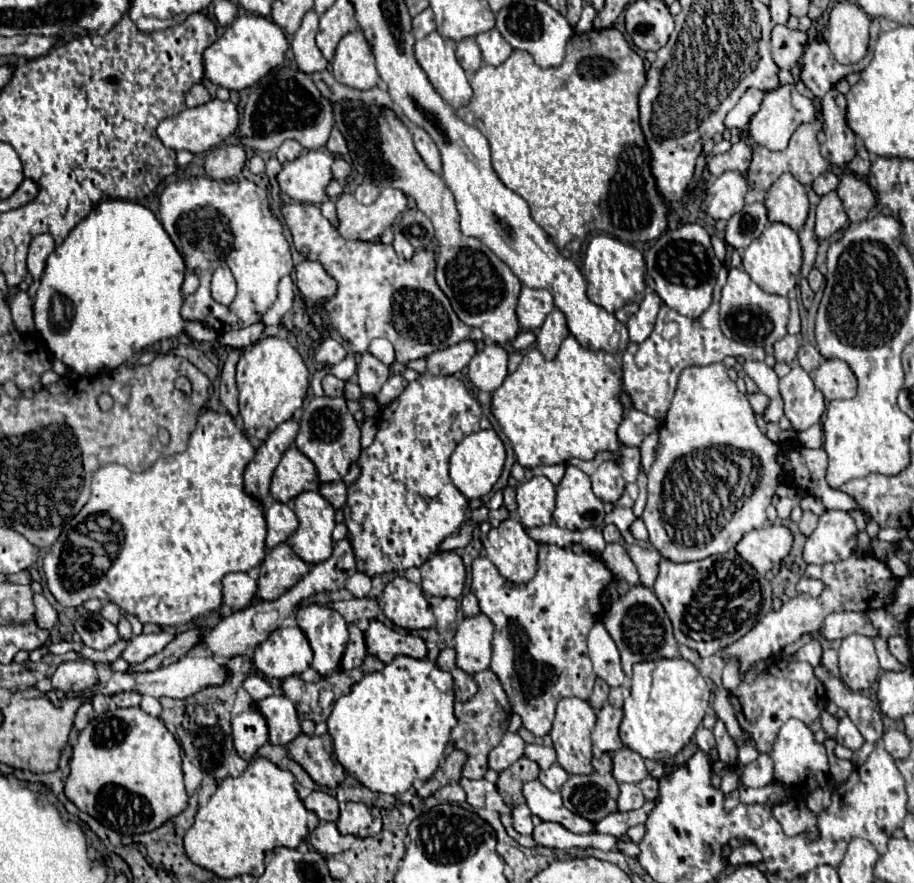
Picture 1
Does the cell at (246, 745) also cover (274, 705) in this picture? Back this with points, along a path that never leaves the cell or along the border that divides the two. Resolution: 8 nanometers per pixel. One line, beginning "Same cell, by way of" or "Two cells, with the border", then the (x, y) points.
Two cells, with the border (256, 704), (267, 721), (269, 729), (268, 743)

